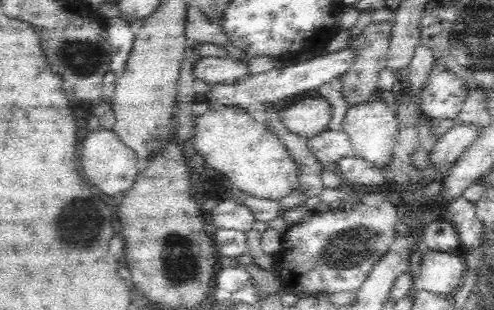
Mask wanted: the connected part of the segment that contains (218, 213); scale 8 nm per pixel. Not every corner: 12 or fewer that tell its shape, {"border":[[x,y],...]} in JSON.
{"border":[[222,200],[212,210],[211,229],[252,230],[254,212]]}

